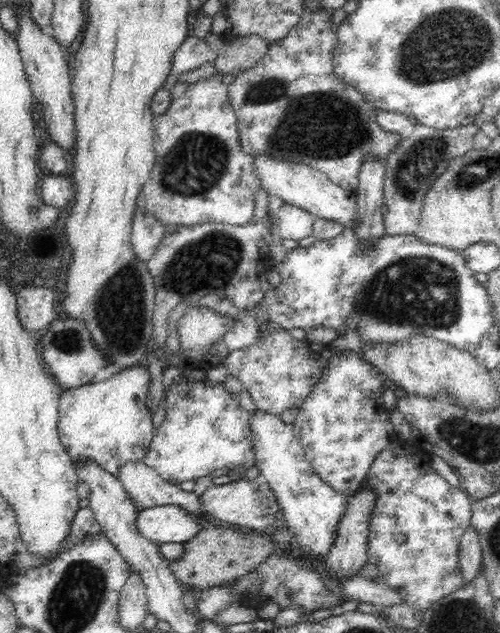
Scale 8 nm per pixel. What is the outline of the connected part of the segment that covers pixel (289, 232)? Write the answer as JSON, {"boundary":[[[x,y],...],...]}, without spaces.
{"boundary":[[[284,203],[276,215],[279,218],[279,233],[283,240],[294,239],[299,241],[312,235],[312,225],[316,219],[312,213],[307,213],[304,209]]]}

